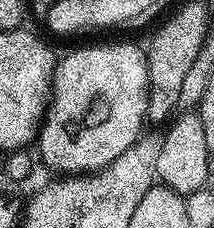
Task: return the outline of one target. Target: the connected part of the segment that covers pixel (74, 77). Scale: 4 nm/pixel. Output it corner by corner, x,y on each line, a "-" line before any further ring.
98,44
95,48
78,48
75,52
68,53
63,60
61,57
60,63
54,70
50,103
36,141
36,149
38,148
39,152
37,152
37,155
40,160
40,155
42,155
43,162
54,171
54,174
89,174
98,172
101,168
107,168
113,160
120,158
120,154
124,154
124,150
128,150
128,146
135,144
138,141
138,137
143,135
144,128
142,128
142,123
147,123
148,120
146,103
148,102
149,93
146,53
141,47
138,49
134,44

